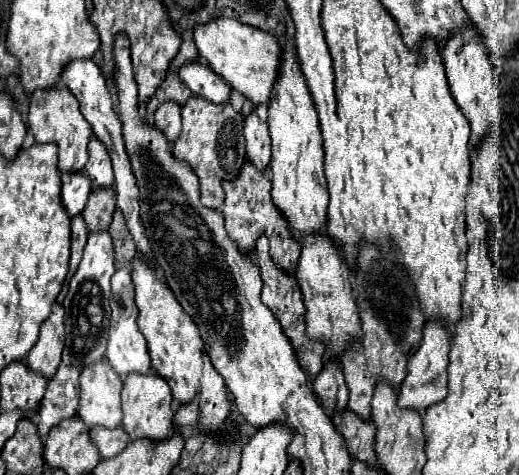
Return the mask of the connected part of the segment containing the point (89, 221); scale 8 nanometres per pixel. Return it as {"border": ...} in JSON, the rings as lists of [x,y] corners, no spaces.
{"border":[[[93,190],[89,194],[89,200],[85,204],[85,210],[81,212],[87,232],[101,232],[107,230],[111,224],[111,216],[115,210],[115,192],[103,192],[103,190]]]}

